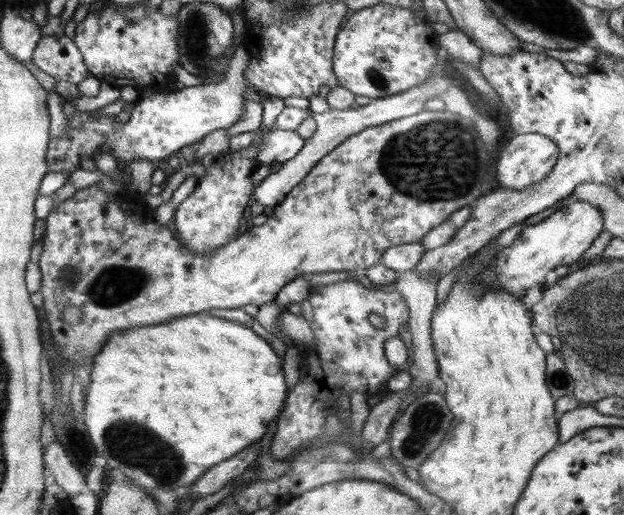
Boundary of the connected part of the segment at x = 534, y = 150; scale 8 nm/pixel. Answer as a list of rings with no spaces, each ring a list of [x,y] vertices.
[[[540,133],[519,134],[499,153],[497,157],[497,179],[501,189],[525,189],[534,183],[540,182],[551,173],[555,162],[557,161],[559,150],[557,145]]]

